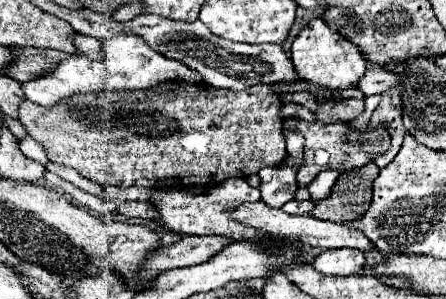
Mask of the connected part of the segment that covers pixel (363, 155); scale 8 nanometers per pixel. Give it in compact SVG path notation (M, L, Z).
M298 120L296 130L306 138L304 144L304 162L298 166L298 186L304 188L308 186L320 172L324 170L354 170L360 166L366 166L374 156L380 156L382 152L388 150L390 146L390 134L386 126L374 128L374 130L354 130L350 122L334 122L334 124L324 124L324 122L306 122Z

